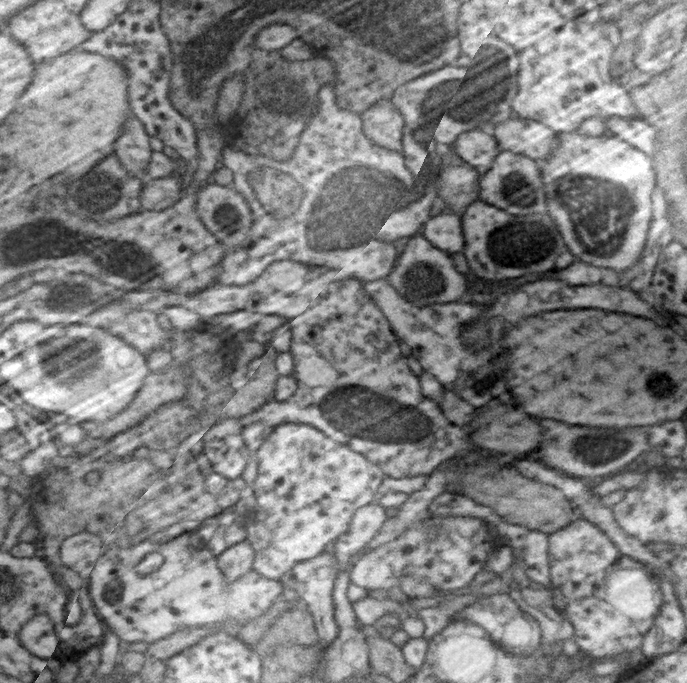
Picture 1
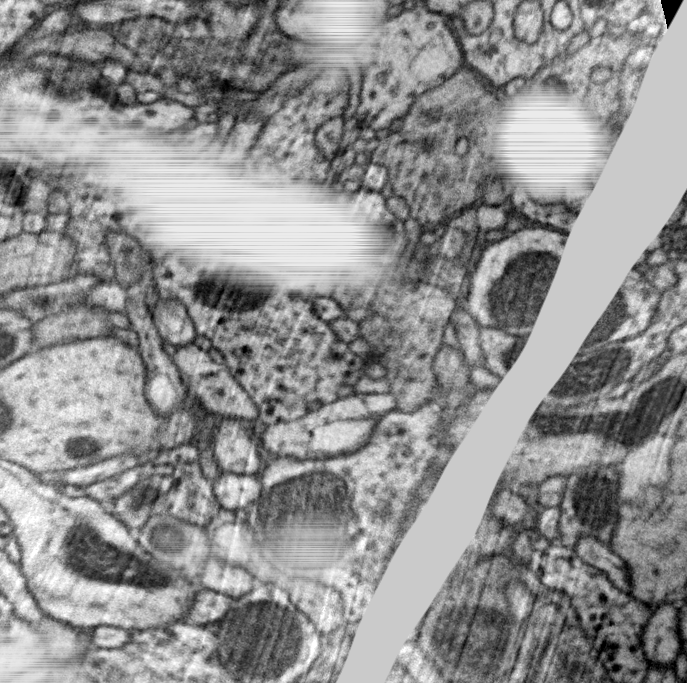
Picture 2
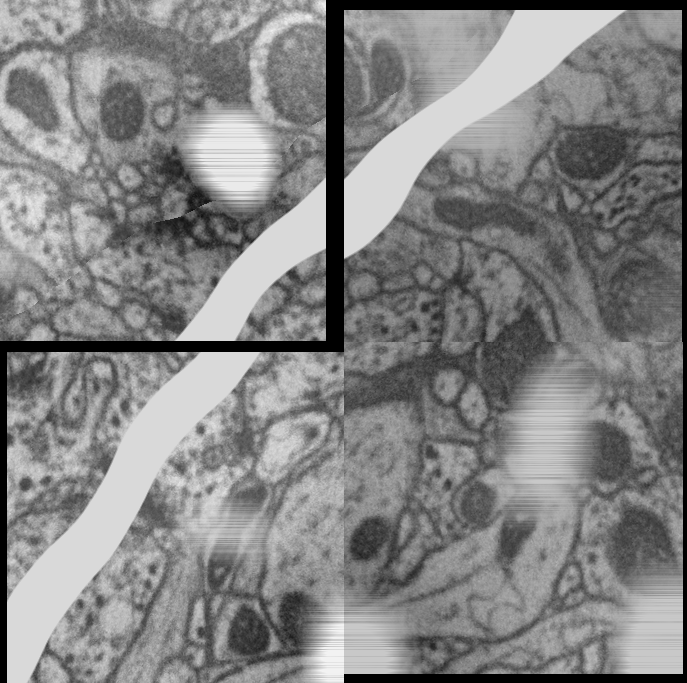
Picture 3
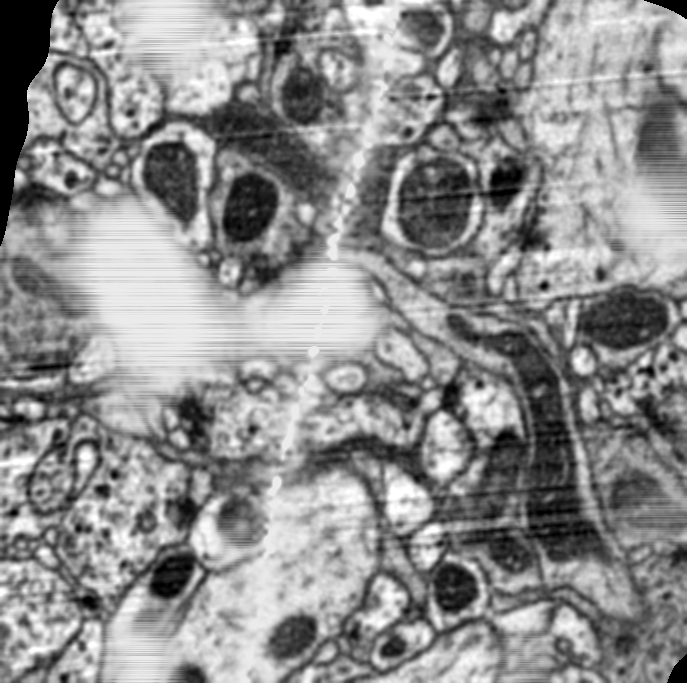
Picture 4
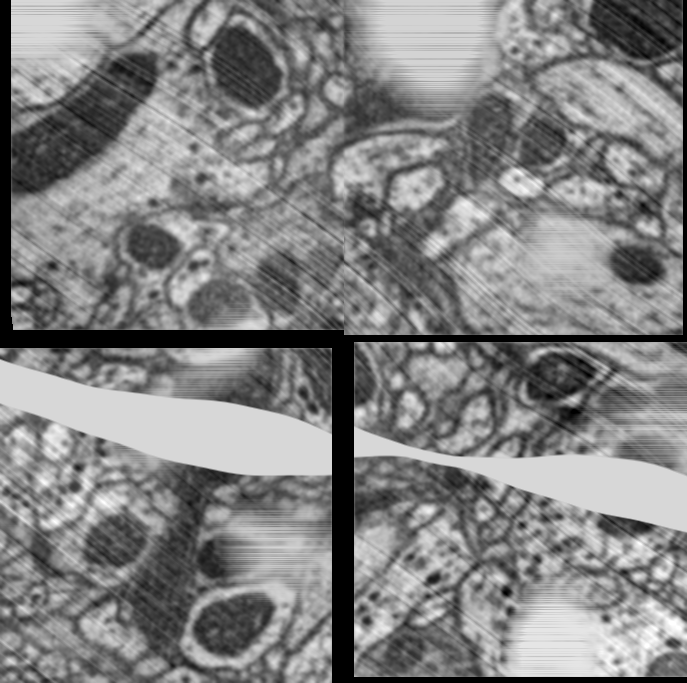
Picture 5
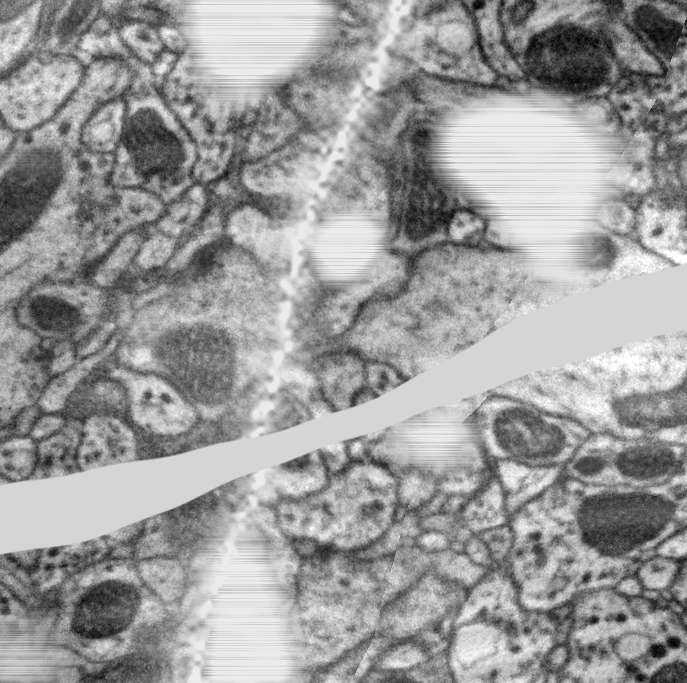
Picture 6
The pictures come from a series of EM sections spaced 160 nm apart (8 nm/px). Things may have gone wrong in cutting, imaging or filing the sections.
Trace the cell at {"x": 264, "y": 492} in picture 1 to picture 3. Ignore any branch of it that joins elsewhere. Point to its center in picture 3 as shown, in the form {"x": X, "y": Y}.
{"x": 185, "y": 282}

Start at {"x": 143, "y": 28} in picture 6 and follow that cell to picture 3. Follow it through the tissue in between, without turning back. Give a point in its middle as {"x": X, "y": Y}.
{"x": 668, "y": 149}

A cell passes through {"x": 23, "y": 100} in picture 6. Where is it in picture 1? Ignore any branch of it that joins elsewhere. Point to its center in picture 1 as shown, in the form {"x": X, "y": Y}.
{"x": 52, "y": 28}

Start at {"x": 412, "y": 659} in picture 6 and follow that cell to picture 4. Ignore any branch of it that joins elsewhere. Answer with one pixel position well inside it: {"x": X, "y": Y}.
{"x": 97, "y": 359}

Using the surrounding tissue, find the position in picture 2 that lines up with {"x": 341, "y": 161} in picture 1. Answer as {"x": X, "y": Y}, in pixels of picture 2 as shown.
{"x": 344, "y": 564}

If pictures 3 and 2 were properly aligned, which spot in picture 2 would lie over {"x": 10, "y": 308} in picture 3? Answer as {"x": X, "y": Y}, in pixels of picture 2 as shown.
{"x": 209, "y": 106}

